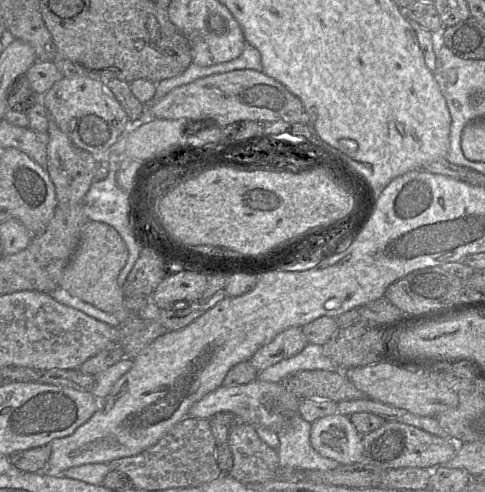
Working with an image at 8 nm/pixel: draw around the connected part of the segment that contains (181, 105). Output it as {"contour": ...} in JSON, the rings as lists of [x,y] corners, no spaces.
{"contour":[[[252,69],[233,70],[225,73],[212,74],[199,78],[191,83],[179,86],[168,92],[158,101],[152,101],[148,106],[148,117],[169,120],[199,120],[204,123],[204,129],[218,126],[223,128],[237,121],[252,120],[288,123],[308,123],[308,115],[305,112],[301,100],[291,93],[283,84],[262,71]]]}

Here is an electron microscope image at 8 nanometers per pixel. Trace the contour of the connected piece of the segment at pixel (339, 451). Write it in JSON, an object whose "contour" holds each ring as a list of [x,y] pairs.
{"contour":[[[333,414],[311,423],[310,443],[313,449],[340,465],[362,462],[362,437],[346,415]]]}

